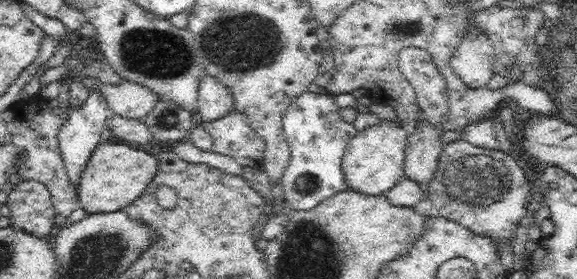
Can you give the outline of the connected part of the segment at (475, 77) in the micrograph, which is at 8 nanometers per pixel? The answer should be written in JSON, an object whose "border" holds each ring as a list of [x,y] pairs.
{"border":[[[466,36],[451,60],[452,68],[471,89],[483,88],[493,75],[493,52],[489,40],[481,36]]]}

